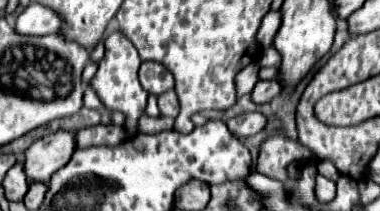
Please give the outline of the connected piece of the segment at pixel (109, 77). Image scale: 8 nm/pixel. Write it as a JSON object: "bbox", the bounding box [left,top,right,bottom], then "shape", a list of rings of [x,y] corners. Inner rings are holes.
{"bbox":[89,32,147,140],"shape":[[[113,32],[105,38],[105,56],[99,62],[99,70],[93,76],[93,80],[89,82],[89,86],[95,90],[95,94],[99,96],[99,100],[111,108],[111,110],[119,110],[125,114],[125,130],[127,130],[127,140],[131,140],[131,136],[137,136],[137,122],[139,118],[145,114],[147,108],[147,92],[143,90],[143,86],[137,80],[137,70],[139,70],[141,58],[135,50],[135,46],[131,44],[129,38],[125,38],[121,32]]]}

